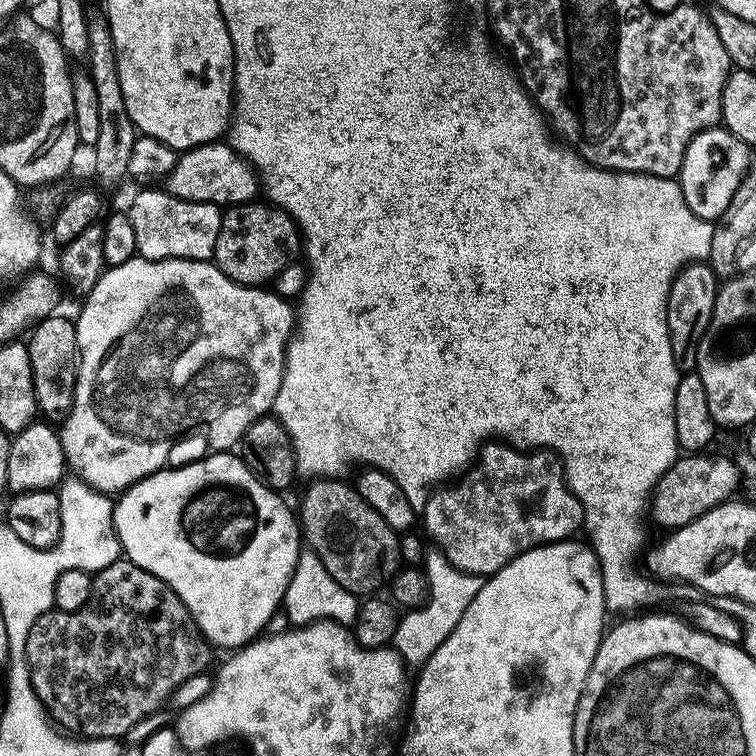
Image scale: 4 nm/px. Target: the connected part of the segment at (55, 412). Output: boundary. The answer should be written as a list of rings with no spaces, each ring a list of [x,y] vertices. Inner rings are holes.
[[[53,314],[45,316],[42,320],[37,320],[31,329],[32,337],[26,340],[28,353],[30,354],[30,370],[34,380],[34,398],[37,409],[42,413],[43,419],[48,422],[63,422],[72,409],[74,402],[74,390],[76,389],[76,365],[78,363],[78,353],[76,351],[76,325],[71,319]]]

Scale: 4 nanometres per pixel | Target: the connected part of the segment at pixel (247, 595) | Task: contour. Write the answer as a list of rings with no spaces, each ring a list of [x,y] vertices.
[[[213,451],[212,456],[204,456],[201,460],[192,460],[189,464],[184,464],[181,468],[172,468],[173,466],[165,466],[160,471],[150,474],[146,478],[142,478],[137,484],[131,484],[129,488],[125,488],[123,492],[119,493],[118,499],[115,501],[112,510],[112,525],[116,527],[116,537],[120,540],[120,551],[130,562],[134,562],[134,566],[142,566],[142,570],[146,570],[150,574],[154,574],[154,578],[162,578],[162,582],[166,582],[166,586],[170,586],[174,590],[174,594],[178,594],[178,598],[182,598],[182,602],[186,606],[186,610],[190,610],[190,614],[194,618],[194,622],[200,628],[200,632],[208,643],[215,646],[217,649],[228,648],[227,650],[239,650],[244,647],[245,644],[251,644],[253,640],[267,627],[267,624],[272,615],[281,611],[284,603],[284,595],[286,594],[286,586],[290,586],[290,578],[294,574],[294,566],[298,562],[302,551],[302,533],[298,523],[298,516],[295,511],[292,512],[288,509],[288,504],[283,500],[281,493],[275,488],[268,488],[257,478],[254,473],[246,466],[246,462],[241,460],[239,455],[233,454],[231,451],[218,452]]]

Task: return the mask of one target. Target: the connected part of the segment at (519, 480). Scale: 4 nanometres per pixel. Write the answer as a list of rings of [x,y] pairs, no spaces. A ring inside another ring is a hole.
[[[488,442],[481,447],[471,467],[452,483],[437,487],[428,497],[422,513],[423,531],[426,536],[428,531],[427,539],[433,540],[431,543],[454,567],[470,575],[493,576],[518,554],[539,544],[567,540],[575,537],[576,531],[581,531],[584,508],[580,499],[568,488],[568,478],[564,475],[560,457],[551,450],[521,450],[507,442]]]

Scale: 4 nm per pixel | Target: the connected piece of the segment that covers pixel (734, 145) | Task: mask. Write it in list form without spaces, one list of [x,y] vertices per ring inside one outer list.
[[[723,126],[699,132],[690,146],[686,146],[678,183],[686,198],[686,206],[690,206],[690,210],[694,210],[698,218],[715,222],[720,219],[726,206],[730,206],[730,198],[734,198],[734,190],[738,190],[748,169],[748,152],[750,145],[734,138],[734,134],[730,134]]]

